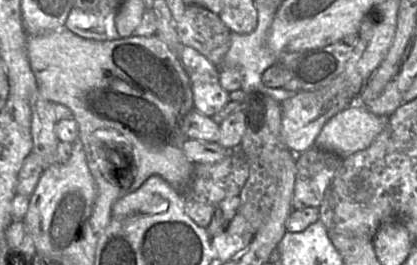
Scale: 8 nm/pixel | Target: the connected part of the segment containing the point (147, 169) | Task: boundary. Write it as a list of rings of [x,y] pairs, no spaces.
[[[62,27],[51,32],[27,34],[27,51],[29,64],[35,76],[41,96],[51,103],[67,106],[71,110],[74,120],[78,123],[79,140],[84,149],[87,164],[97,189],[96,199],[90,218],[91,227],[96,234],[100,234],[109,225],[112,208],[115,202],[122,196],[139,189],[146,180],[153,175],[162,177],[181,194],[184,194],[188,190],[195,164],[187,159],[183,151],[183,145],[187,140],[187,137],[183,133],[183,121],[185,117],[194,110],[192,85],[178,56],[169,49],[157,34],[151,36],[132,35],[117,40],[95,41],[79,37]]]

